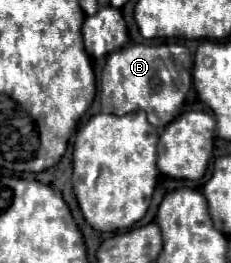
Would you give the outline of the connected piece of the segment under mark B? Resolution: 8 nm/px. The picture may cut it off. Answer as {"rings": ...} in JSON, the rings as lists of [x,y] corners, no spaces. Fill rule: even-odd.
{"rings":[[[129,44],[113,54],[109,54],[107,64],[103,68],[103,82],[101,82],[101,110],[105,114],[129,114],[129,112],[147,112],[147,118],[153,126],[163,128],[173,118],[181,114],[185,94],[191,88],[191,70],[193,58],[187,46],[181,46],[181,58],[175,56],[179,46],[159,44],[159,46],[145,46],[145,44]]]}

